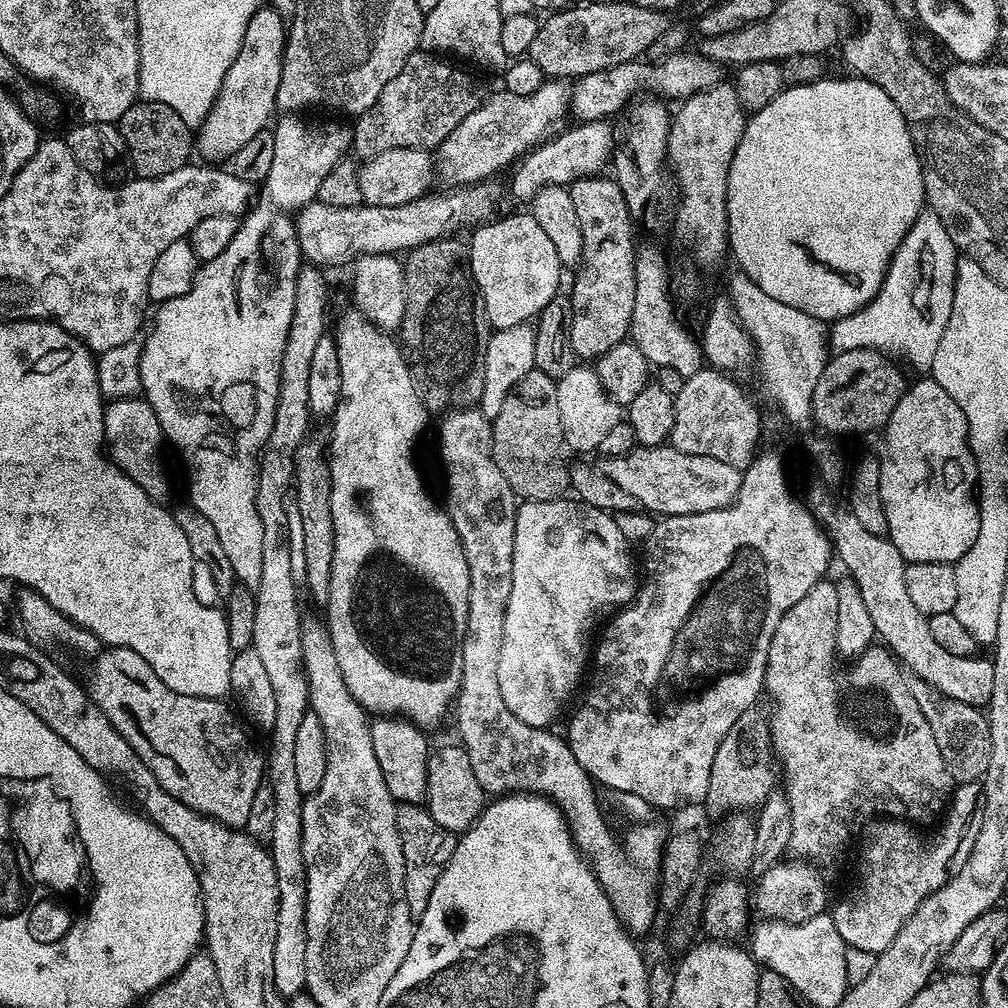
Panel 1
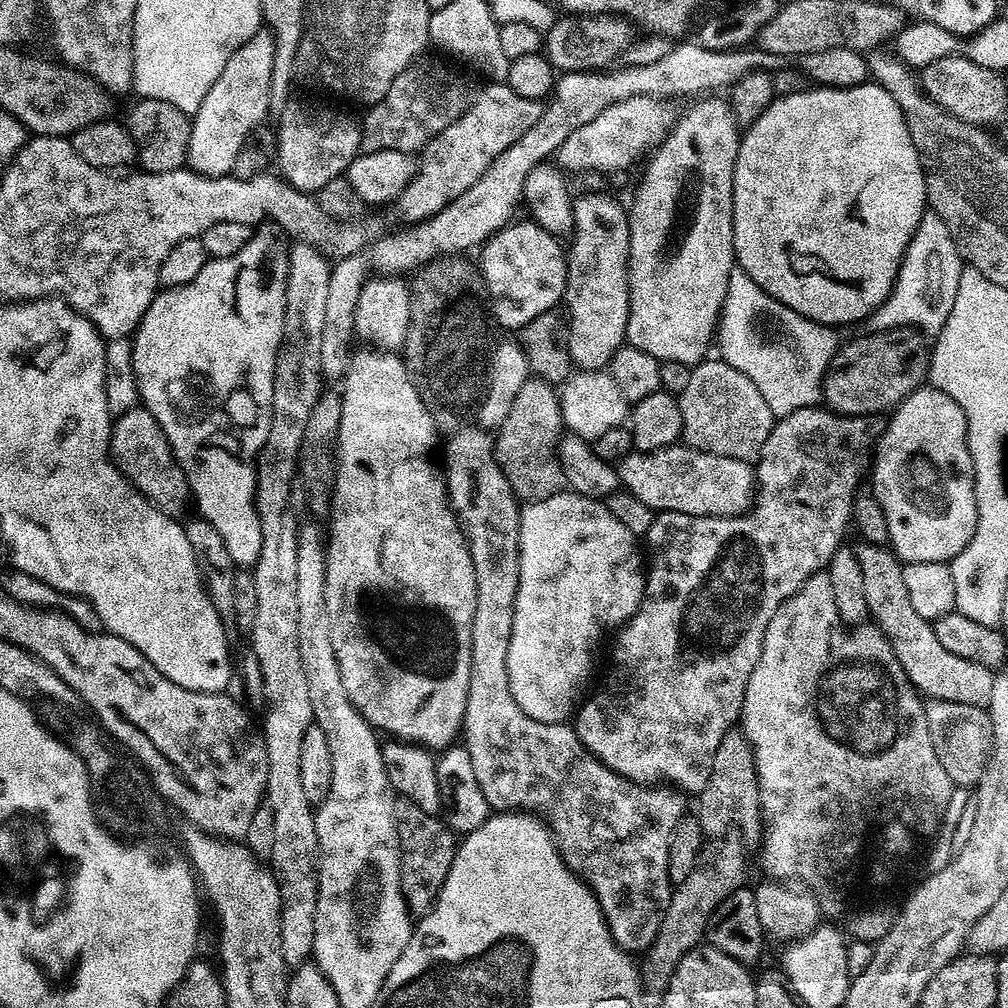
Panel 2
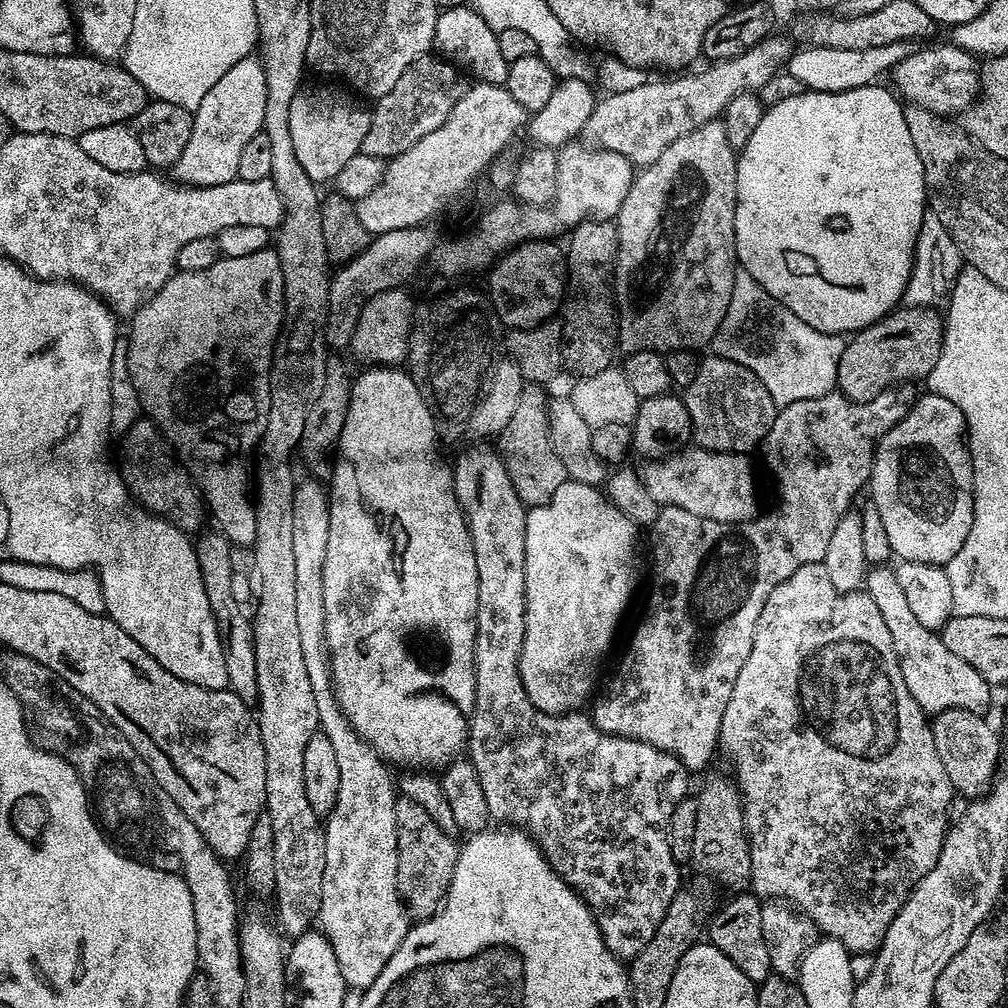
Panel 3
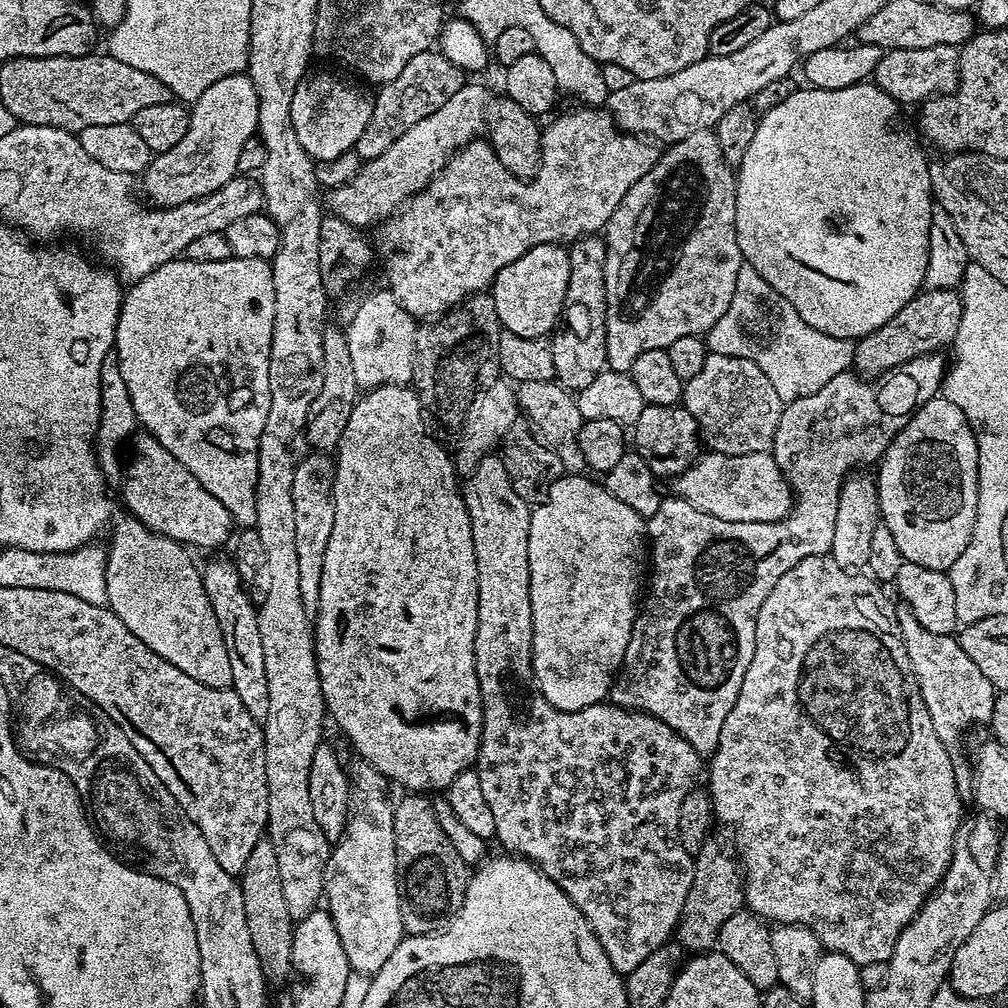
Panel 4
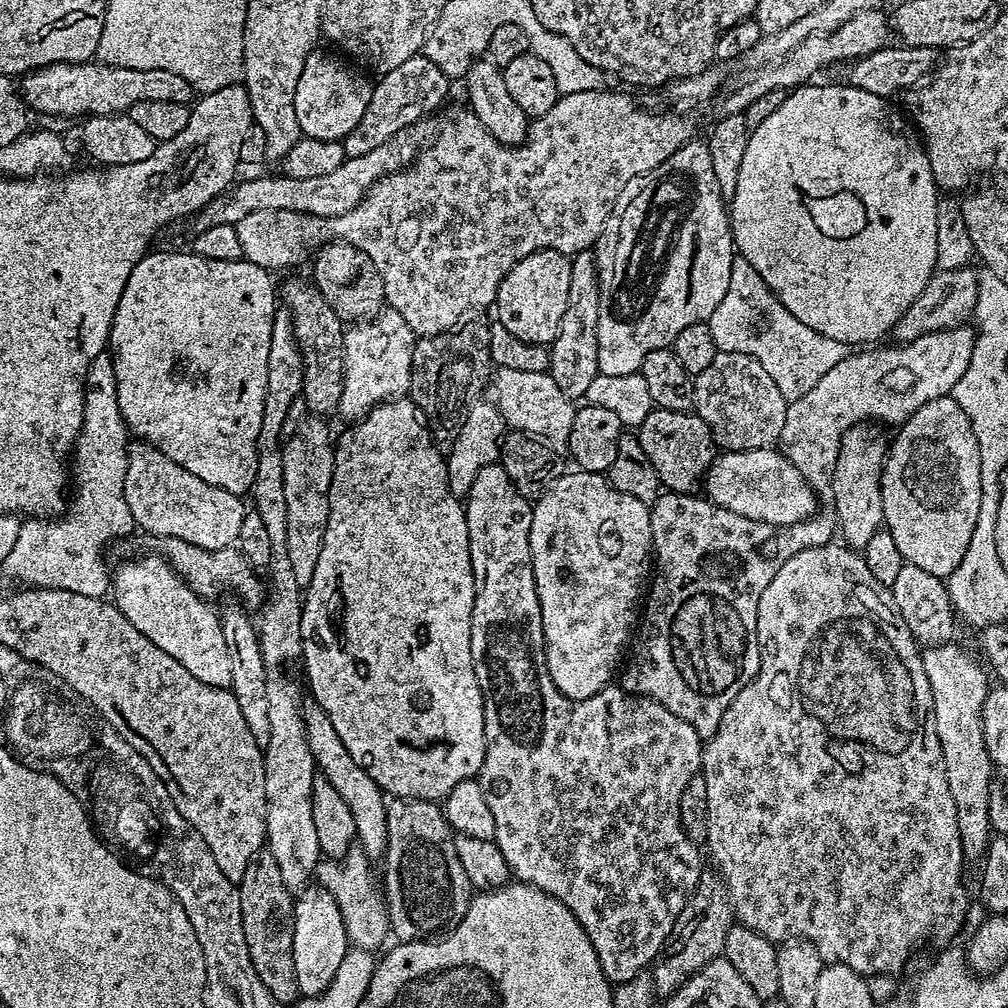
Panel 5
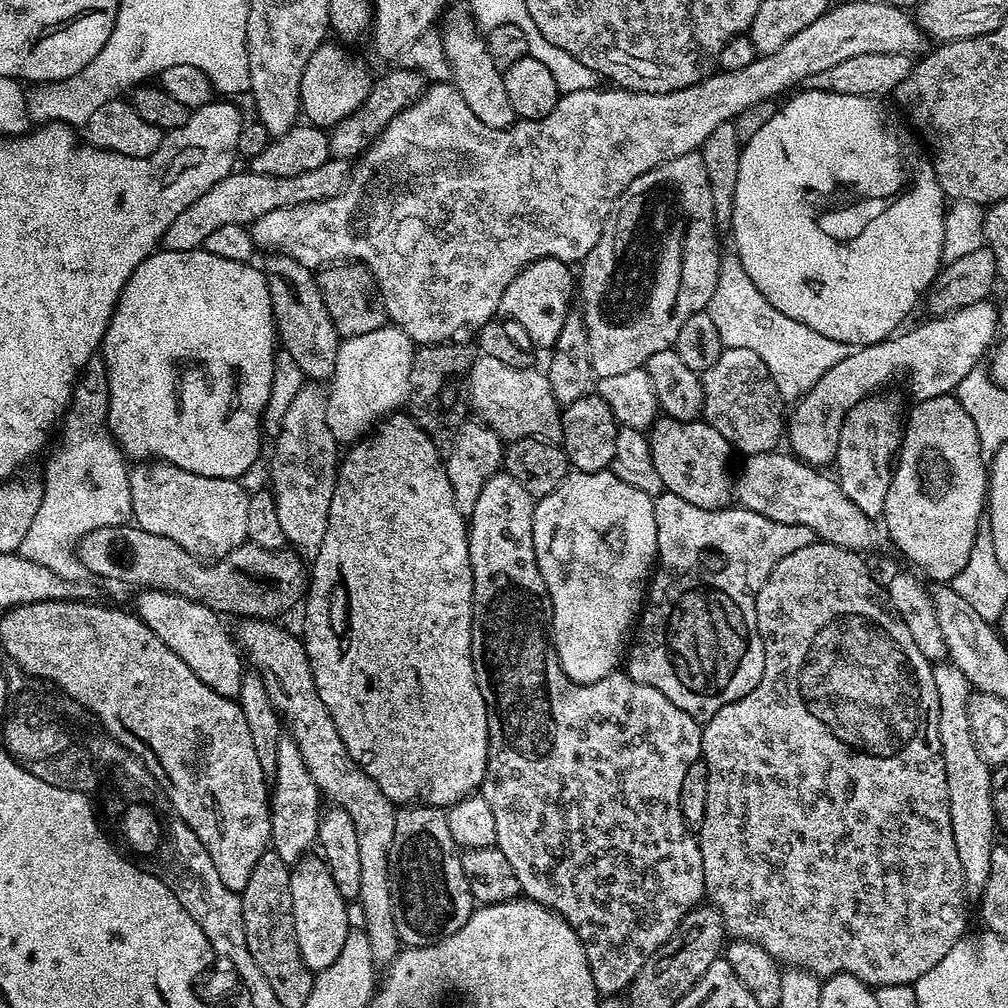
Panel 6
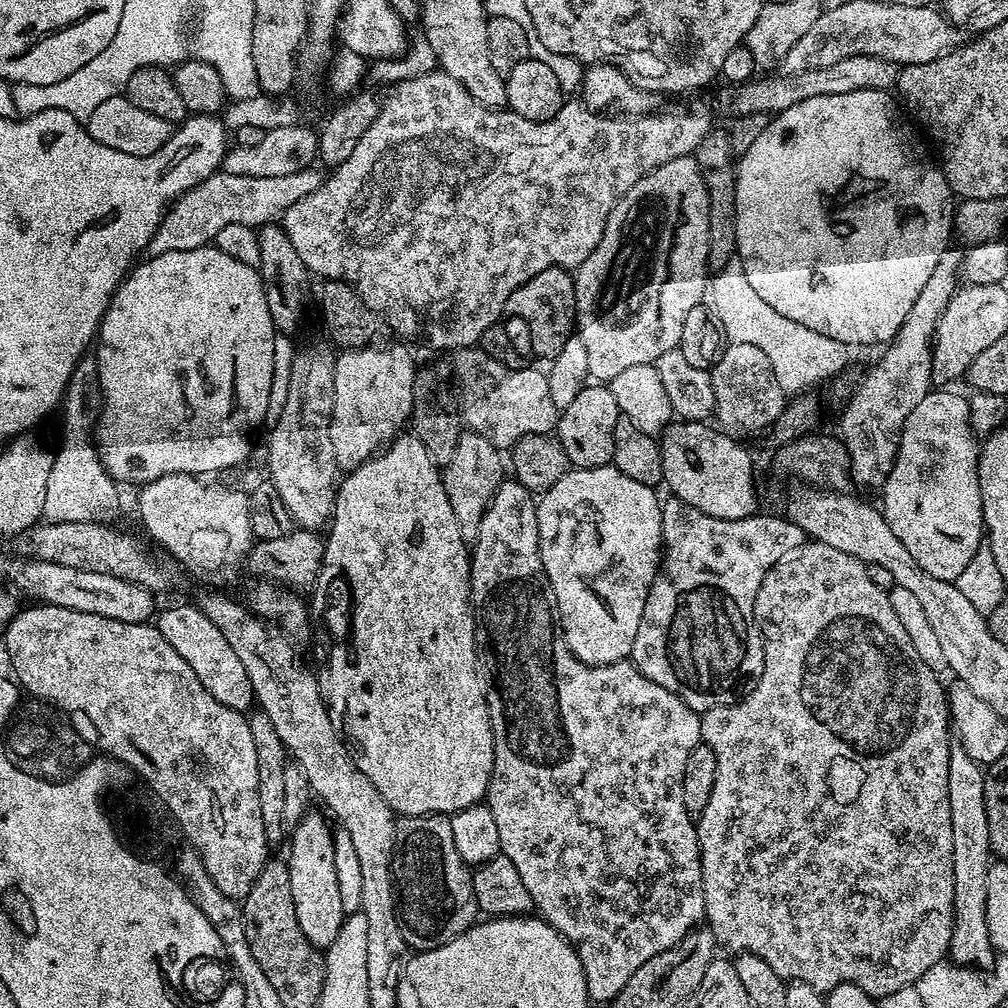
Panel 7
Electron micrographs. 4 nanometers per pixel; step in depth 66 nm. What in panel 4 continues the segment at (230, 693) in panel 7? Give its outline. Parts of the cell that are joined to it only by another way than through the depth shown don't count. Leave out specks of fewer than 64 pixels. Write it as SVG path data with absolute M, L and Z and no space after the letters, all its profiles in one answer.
M124 514L117 522L112 545L107 545L106 551L107 607L126 622L126 630L202 686L231 688L226 642L206 598L201 569L192 561L193 553L180 541L151 532L131 514Z

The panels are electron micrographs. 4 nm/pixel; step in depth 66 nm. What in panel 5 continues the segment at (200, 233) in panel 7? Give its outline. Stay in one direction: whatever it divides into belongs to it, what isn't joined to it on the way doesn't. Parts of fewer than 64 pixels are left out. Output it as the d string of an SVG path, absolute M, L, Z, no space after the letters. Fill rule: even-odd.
M412 130L394 134L390 142L382 142L378 150L370 150L370 154L350 156L345 159L338 170L330 174L322 174L319 178L292 178L285 174L278 176L256 176L253 180L241 179L239 183L228 189L223 196L211 200L199 213L201 225L235 224L246 214L254 214L254 210L290 210L291 212L306 212L310 216L335 218L354 210L358 202L362 202L372 187L383 176L392 172L402 172L415 161L418 155L416 136ZM241 183L241 184L240 184ZM240 184L240 185L239 185Z

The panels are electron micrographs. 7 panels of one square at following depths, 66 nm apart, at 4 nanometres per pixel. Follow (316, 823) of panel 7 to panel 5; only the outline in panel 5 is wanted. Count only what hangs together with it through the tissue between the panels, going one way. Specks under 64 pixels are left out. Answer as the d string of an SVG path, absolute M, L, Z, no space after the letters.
M319 886L299 890L292 909L294 914L294 970L301 997L315 998L330 986L342 958L350 951L348 935L342 922L342 910L334 902L334 894Z

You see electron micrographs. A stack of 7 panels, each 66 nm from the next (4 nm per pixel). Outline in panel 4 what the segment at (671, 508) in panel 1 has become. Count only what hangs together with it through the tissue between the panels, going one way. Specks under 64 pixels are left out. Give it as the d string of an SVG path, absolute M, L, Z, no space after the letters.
M708 450L671 481L671 491L722 522L778 522L786 518L794 499L793 485L780 468L771 451L731 456Z

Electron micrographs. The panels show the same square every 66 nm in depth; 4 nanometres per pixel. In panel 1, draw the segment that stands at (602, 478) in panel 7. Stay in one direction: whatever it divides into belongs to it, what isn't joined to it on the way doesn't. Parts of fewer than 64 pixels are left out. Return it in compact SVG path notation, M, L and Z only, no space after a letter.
M568 499L526 500L516 510L514 578L510 582L510 602L506 602L498 687L502 689L502 702L506 702L510 714L535 728L551 725L568 695L575 690L584 667L585 672L589 667L594 633L602 622L631 604L638 591L638 568L632 565L630 542L622 530L618 530L615 515L579 499Z

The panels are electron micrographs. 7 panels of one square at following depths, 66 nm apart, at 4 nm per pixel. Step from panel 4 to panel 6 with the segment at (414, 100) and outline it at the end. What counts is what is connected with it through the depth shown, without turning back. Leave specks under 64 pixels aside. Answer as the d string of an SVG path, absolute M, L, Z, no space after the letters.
M403 67L397 72L386 73L381 80L379 77L373 83L366 102L362 102L362 106L358 106L358 110L354 110L354 114L342 118L342 122L338 122L331 128L328 132L328 150L331 159L352 162L363 156L364 151L380 137L382 130L386 130L389 122L424 93L426 87L424 76L411 67Z

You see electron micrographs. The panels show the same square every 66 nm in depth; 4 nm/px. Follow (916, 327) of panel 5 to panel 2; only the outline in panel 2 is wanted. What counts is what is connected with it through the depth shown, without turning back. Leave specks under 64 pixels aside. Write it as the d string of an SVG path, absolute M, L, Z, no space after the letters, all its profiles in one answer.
M909 327L869 333L869 336L845 341L824 376L823 399L827 407L840 415L879 417L879 412L895 409L927 381L930 344L924 341L927 340L925 333Z

